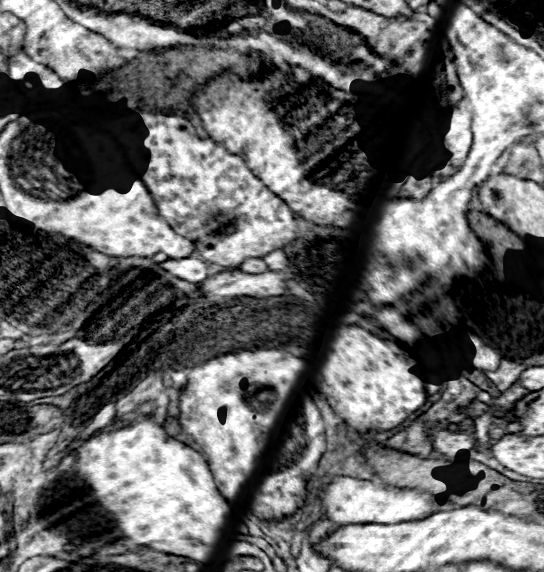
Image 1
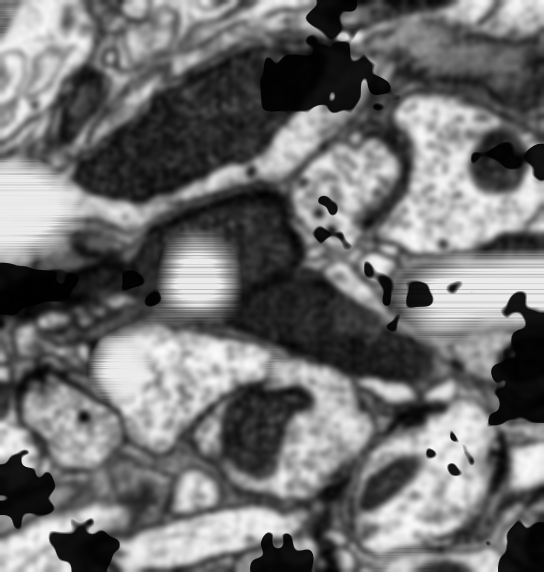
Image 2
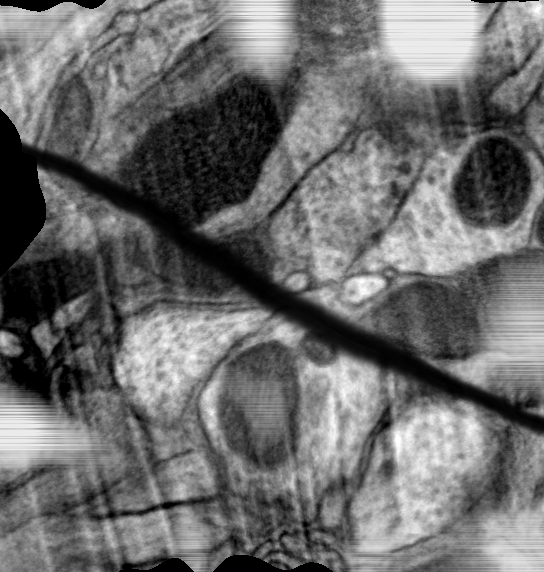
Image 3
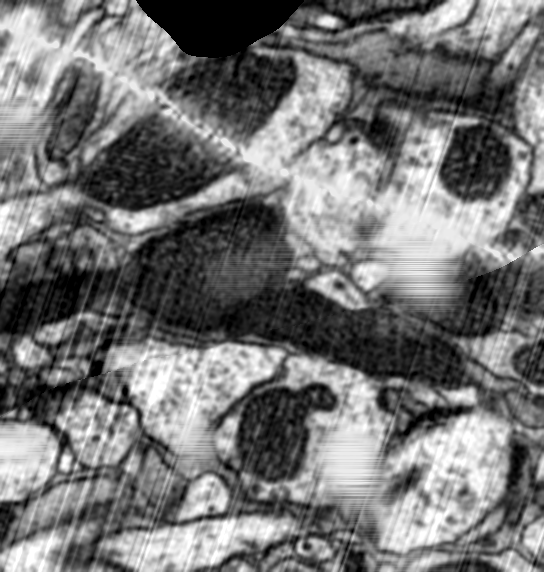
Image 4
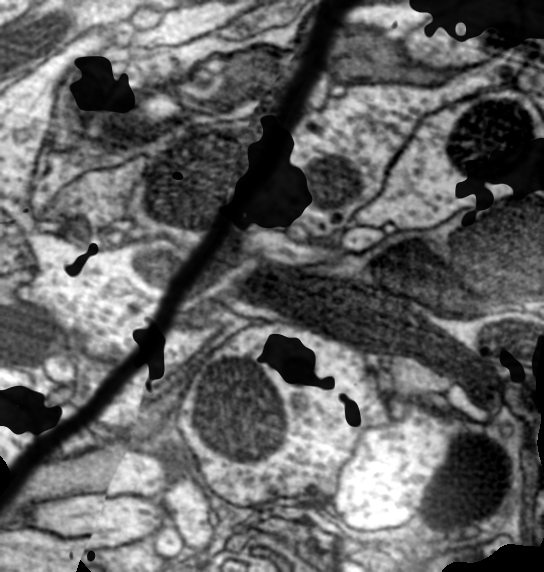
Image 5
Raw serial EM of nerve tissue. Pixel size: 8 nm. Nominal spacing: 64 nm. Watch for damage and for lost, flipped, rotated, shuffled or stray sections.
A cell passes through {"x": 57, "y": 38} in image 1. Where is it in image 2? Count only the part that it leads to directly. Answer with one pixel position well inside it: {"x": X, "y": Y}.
{"x": 526, "y": 8}

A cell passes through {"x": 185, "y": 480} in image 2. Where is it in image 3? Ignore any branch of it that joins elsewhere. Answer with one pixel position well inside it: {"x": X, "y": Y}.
{"x": 196, "y": 476}

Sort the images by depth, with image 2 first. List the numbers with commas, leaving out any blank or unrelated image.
2, 4, 3, 1, 5

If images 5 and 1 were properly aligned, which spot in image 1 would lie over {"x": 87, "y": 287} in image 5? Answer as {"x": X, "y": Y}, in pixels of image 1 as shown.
{"x": 419, "y": 239}

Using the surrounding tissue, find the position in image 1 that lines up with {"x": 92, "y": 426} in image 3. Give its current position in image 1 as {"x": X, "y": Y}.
{"x": 441, "y": 440}

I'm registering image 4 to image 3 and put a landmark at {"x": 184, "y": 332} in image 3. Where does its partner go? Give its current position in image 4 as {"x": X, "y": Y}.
{"x": 200, "y": 364}

